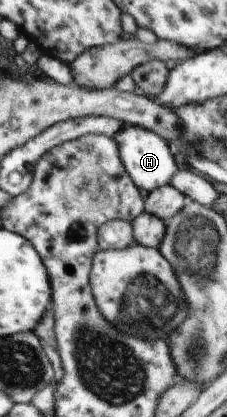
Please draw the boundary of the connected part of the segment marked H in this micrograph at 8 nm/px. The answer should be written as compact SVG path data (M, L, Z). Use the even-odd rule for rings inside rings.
M126 124L112 138L118 144L120 158L126 172L140 190L146 190L146 192L150 193L152 190L168 185L171 176L176 174L178 166L174 161L174 155L169 151L169 143L158 134L154 134L154 132L150 132L150 130L142 128L142 126Z

